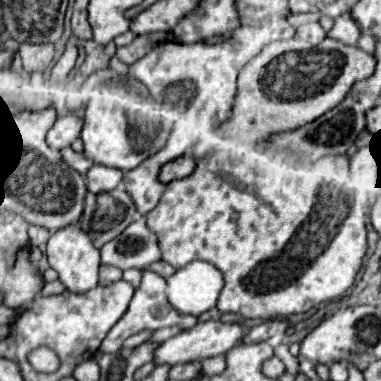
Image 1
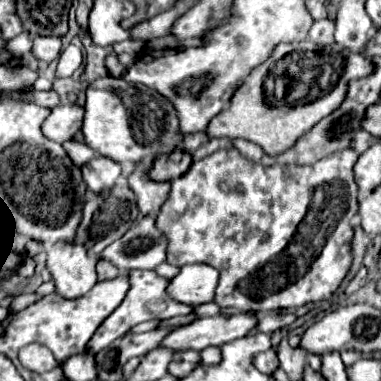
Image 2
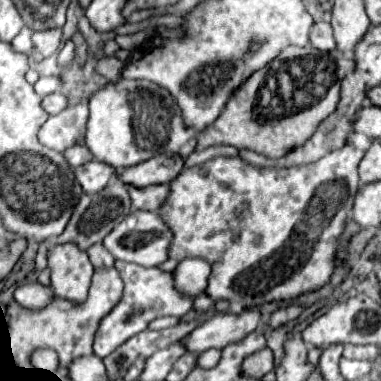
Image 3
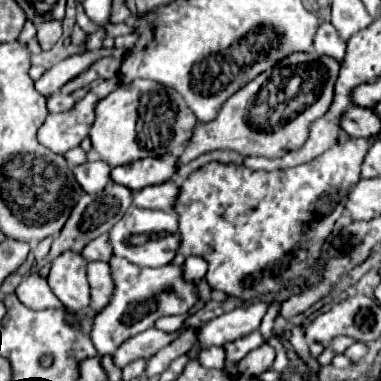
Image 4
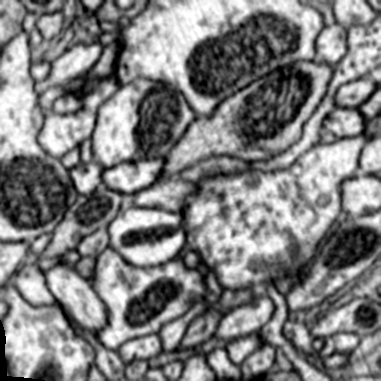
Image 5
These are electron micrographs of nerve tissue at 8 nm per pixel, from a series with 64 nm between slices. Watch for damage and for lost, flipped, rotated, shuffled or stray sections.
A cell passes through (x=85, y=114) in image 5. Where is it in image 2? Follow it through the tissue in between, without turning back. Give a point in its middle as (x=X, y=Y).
(x=66, y=120)

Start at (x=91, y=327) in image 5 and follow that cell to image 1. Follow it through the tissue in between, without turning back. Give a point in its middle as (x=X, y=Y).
(x=70, y=251)

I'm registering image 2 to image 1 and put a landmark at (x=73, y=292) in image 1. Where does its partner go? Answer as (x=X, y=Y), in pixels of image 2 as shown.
(x=69, y=294)

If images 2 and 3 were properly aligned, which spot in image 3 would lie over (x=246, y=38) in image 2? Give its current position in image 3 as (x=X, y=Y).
(x=241, y=42)

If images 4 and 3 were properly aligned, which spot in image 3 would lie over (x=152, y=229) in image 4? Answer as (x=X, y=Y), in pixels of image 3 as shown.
(x=152, y=229)

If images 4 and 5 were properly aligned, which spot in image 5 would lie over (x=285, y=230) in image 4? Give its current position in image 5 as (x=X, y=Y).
(x=289, y=229)

